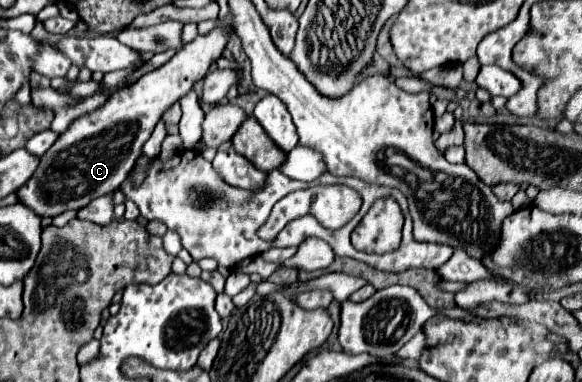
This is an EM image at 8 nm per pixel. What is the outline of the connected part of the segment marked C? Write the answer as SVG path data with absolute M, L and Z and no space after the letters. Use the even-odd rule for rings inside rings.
M212 29L204 37L196 37L184 45L166 65L142 75L134 85L124 87L108 97L96 111L74 119L66 133L40 157L38 169L18 191L18 203L26 205L38 217L56 217L68 209L82 209L92 199L108 195L126 179L136 159L142 155L142 145L150 137L162 113L180 97L184 97L196 81L200 81L208 67L222 57L228 35L222 29Z

